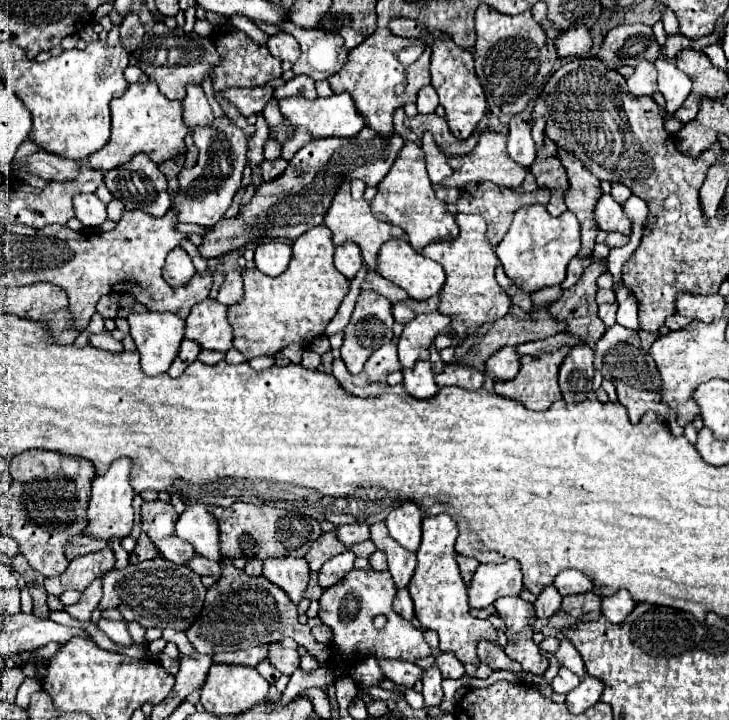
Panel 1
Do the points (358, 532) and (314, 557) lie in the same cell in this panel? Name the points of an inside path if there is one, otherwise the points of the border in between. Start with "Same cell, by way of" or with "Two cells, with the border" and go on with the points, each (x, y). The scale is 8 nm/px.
Two cells, with the border (337, 529), (339, 540), (341, 540), (341, 542), (348, 549)

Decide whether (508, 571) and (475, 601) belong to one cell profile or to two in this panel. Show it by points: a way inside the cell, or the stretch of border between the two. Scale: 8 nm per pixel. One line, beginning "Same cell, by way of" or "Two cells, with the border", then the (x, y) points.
Same cell, by way of (491, 589)

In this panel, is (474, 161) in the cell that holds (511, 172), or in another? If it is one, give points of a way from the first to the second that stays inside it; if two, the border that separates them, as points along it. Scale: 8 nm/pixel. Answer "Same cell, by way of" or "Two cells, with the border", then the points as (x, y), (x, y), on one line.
Same cell, by way of (494, 164)

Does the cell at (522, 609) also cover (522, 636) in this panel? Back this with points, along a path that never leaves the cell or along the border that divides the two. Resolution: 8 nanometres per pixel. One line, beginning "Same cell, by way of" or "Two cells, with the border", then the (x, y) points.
Same cell, by way of (512, 635)

